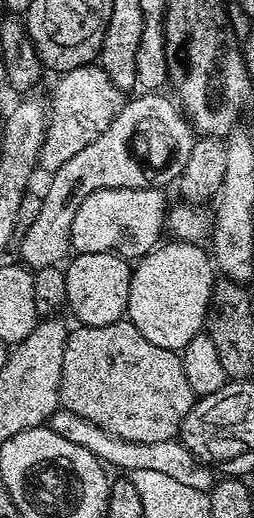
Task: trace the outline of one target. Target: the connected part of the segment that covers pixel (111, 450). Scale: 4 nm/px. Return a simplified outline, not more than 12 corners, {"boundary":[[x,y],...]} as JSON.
{"boundary":[[66,410],[49,427],[104,465],[157,470],[210,493],[216,473],[182,439],[129,442]]}

